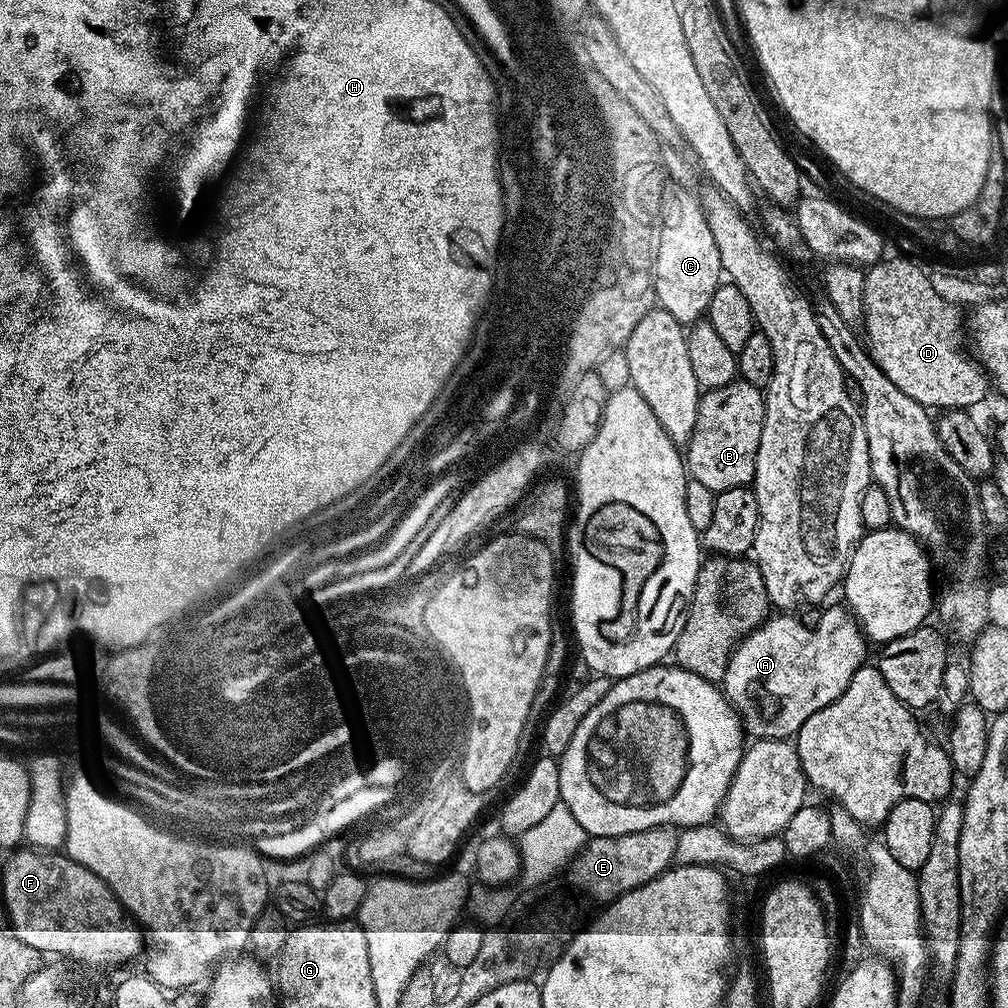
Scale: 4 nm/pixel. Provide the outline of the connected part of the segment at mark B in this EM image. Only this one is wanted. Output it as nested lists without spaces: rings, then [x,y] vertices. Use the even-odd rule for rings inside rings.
[[[737,378],[726,386],[718,386],[718,390],[704,392],[700,397],[700,405],[696,411],[696,421],[692,423],[692,436],[686,445],[686,472],[691,479],[702,482],[710,491],[719,493],[730,490],[732,487],[748,486],[756,479],[756,455],[758,454],[758,442],[762,438],[762,426],[764,425],[764,392],[761,389],[750,386],[750,382]]]

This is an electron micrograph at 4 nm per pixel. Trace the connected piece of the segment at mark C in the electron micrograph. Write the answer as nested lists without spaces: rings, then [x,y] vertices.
[[[668,186],[663,189],[658,231],[660,241],[656,255],[656,271],[652,273],[656,287],[656,304],[663,311],[674,314],[677,325],[691,326],[707,313],[710,298],[714,298],[714,290],[722,283],[717,243],[714,242],[713,231],[710,230],[706,214],[693,191],[677,186]]]

